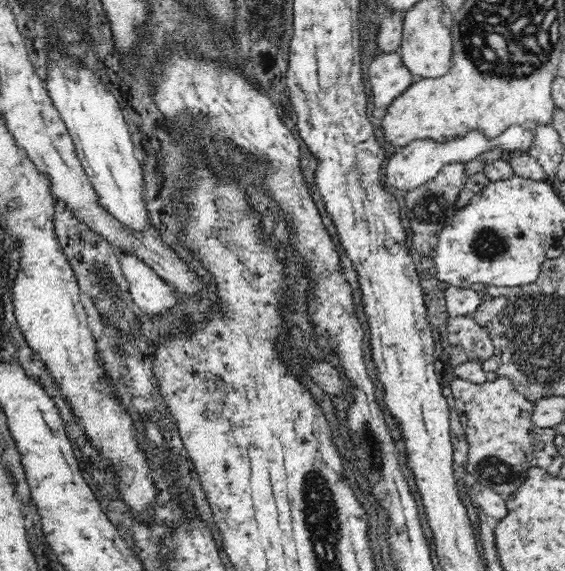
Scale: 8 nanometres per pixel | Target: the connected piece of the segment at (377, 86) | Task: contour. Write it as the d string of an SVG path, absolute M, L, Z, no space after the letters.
M398 50L378 55L367 68L375 109L390 106L416 79L402 63Z

